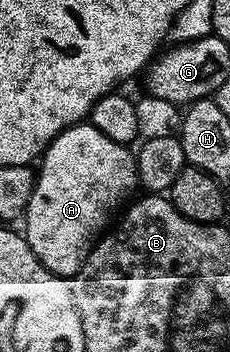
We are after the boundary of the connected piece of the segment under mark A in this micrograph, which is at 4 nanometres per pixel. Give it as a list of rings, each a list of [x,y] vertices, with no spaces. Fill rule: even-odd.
[[[90,122],[65,129],[47,147],[38,165],[33,198],[29,198],[25,213],[25,239],[36,258],[54,276],[77,275],[91,249],[108,231],[111,215],[120,211],[119,203],[139,184],[135,157],[136,153],[128,145],[105,138]]]

